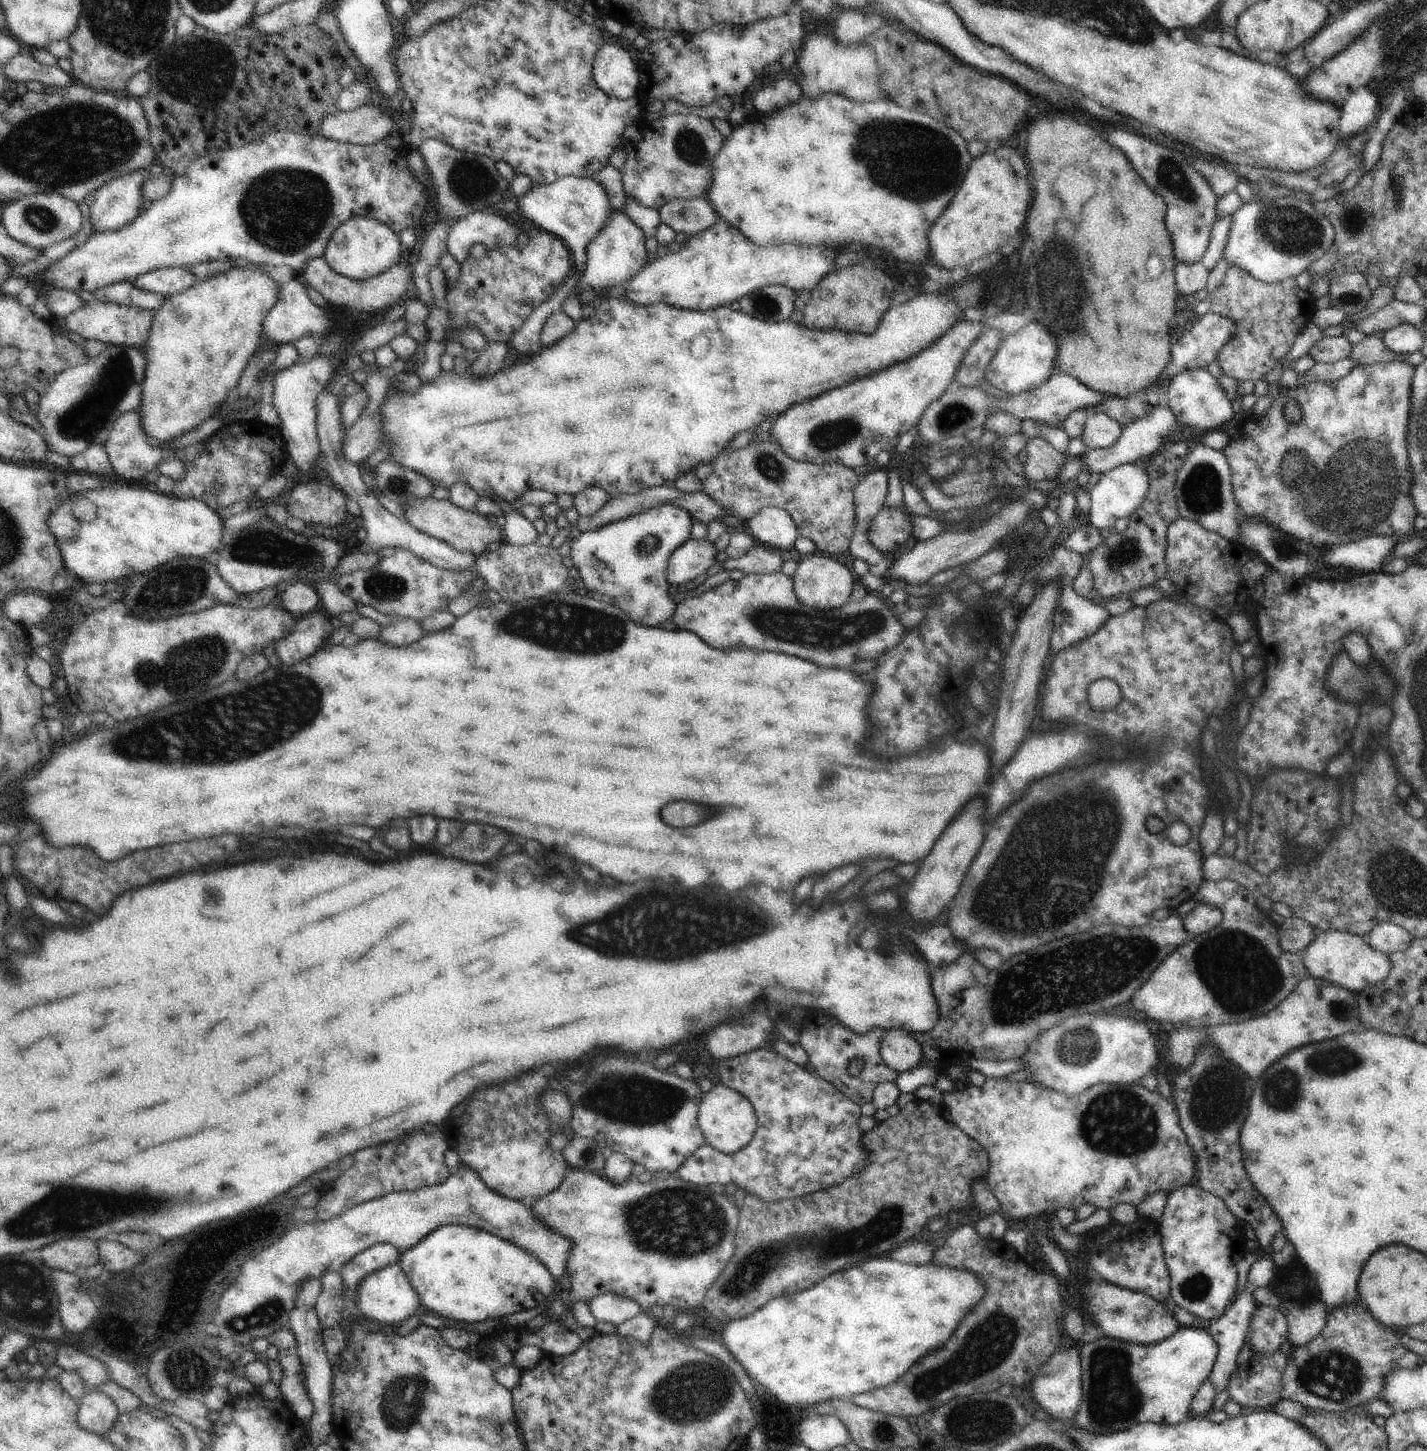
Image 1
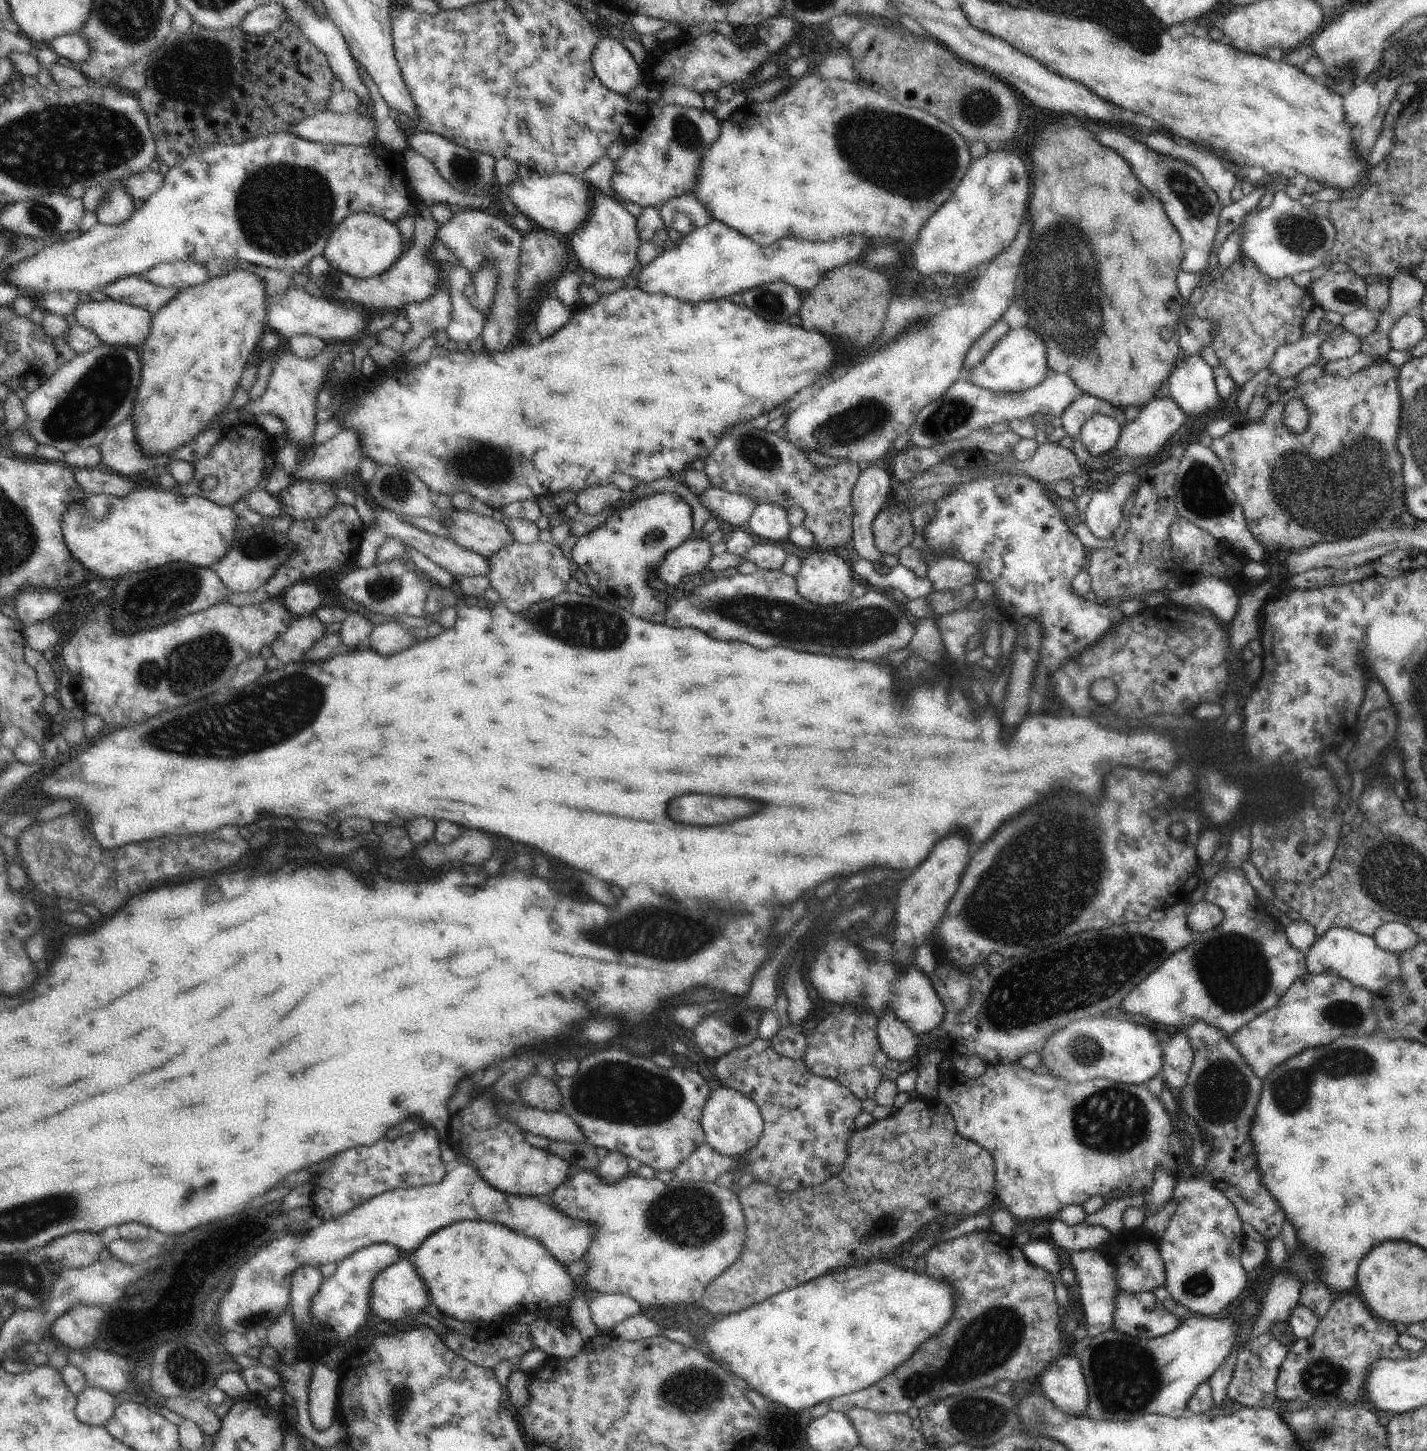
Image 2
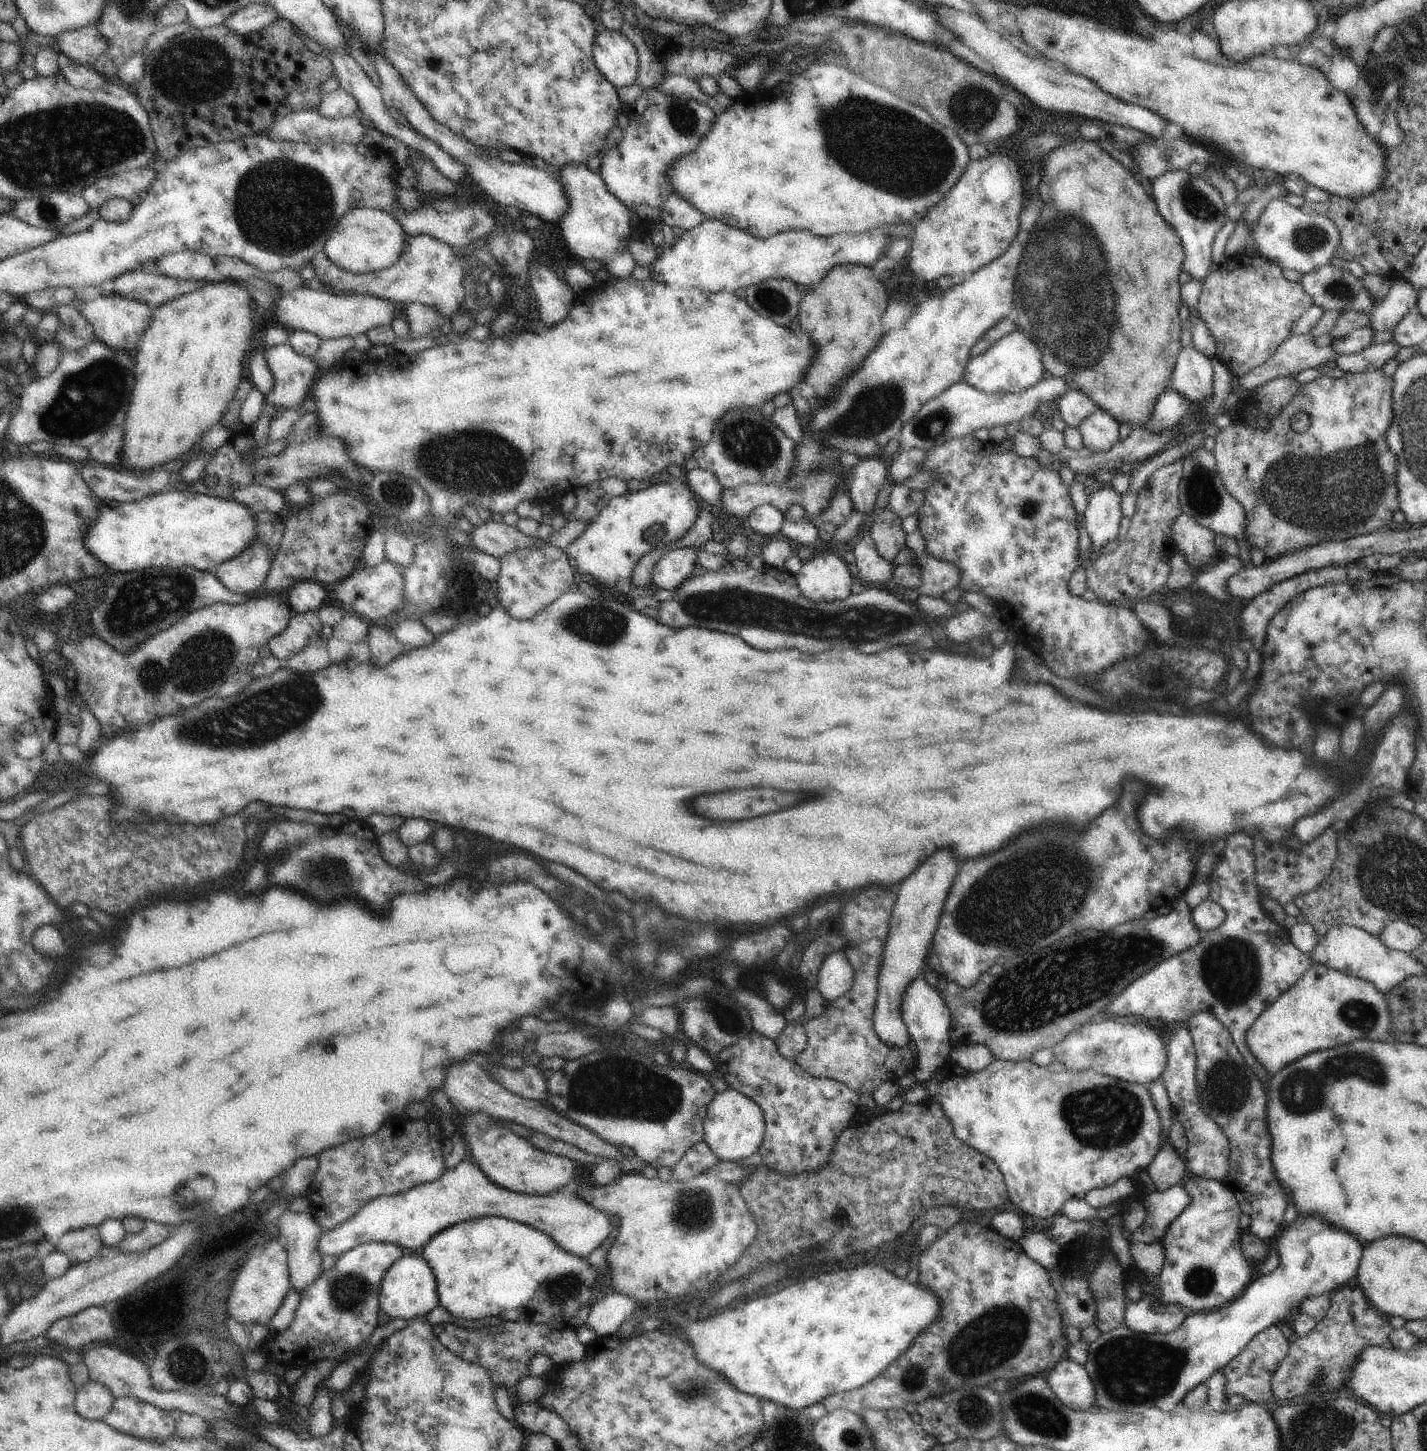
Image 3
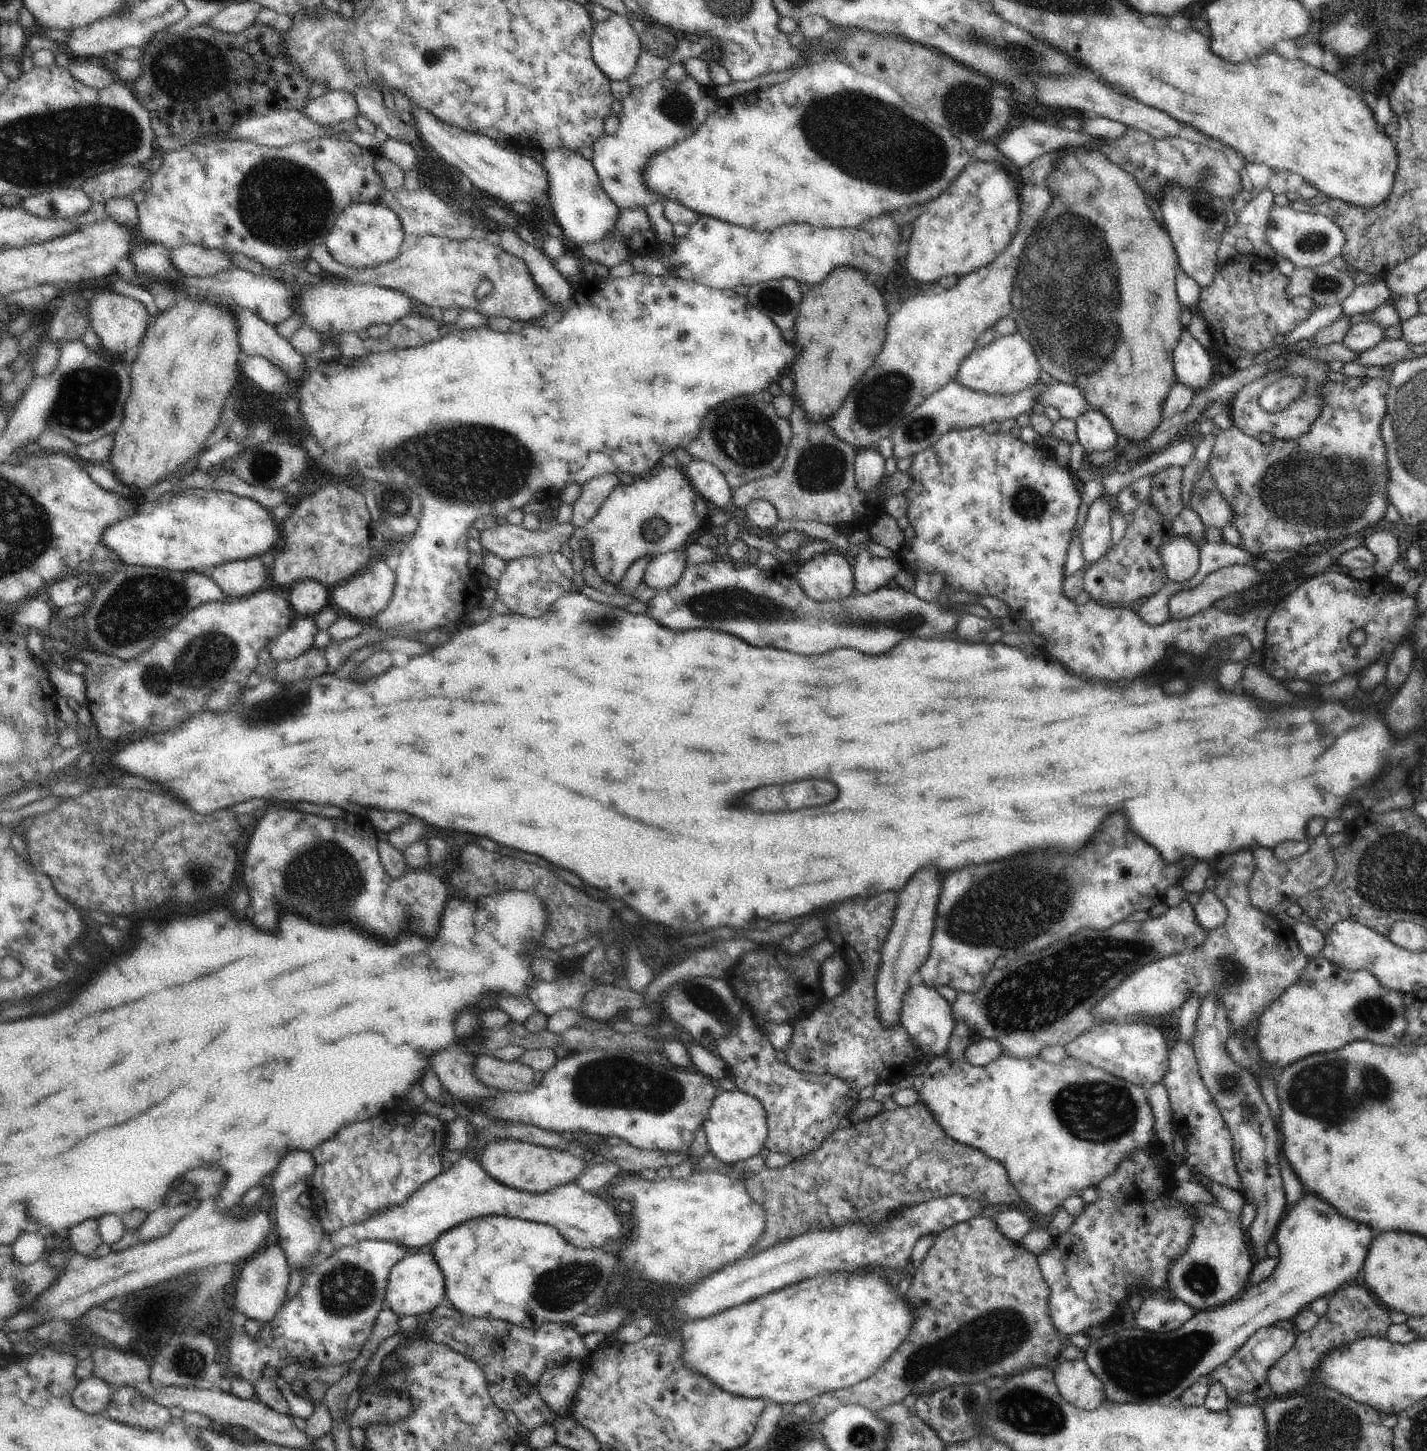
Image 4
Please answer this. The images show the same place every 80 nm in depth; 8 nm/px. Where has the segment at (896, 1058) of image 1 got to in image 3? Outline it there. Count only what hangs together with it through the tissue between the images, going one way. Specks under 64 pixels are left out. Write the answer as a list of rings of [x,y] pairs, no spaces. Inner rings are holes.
[[[946,848],[936,850],[912,876],[900,884],[900,894],[890,920],[890,936],[887,936],[883,960],[879,970],[878,986],[875,990],[873,1028],[875,1033],[891,1049],[913,1048],[907,1026],[903,1023],[900,1003],[903,992],[916,977],[922,974],[923,960],[928,956],[938,920],[954,884],[954,878],[962,862]]]

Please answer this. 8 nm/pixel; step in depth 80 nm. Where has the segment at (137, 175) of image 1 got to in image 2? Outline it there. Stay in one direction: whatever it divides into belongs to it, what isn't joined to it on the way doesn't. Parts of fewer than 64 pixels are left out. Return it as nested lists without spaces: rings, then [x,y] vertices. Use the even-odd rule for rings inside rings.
[[[122,181],[109,185],[104,197],[96,210],[98,223],[103,225],[119,225],[126,222],[131,210],[138,205]]]

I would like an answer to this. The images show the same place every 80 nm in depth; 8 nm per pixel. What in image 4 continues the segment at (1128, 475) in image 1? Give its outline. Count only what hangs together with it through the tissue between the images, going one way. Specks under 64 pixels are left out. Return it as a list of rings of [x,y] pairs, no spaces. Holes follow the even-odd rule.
[[[1104,494],[1090,503],[1084,526],[1082,526],[1081,540],[1086,568],[1089,567],[1089,564],[1092,564],[1093,567],[1094,563],[1112,547],[1110,522],[1117,510],[1108,503],[1106,495]]]

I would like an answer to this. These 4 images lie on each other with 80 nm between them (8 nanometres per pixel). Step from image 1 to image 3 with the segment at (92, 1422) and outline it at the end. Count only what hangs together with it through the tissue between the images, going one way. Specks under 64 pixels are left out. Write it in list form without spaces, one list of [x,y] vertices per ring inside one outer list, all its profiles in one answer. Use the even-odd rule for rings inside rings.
[[[88,1380],[76,1393],[76,1412],[82,1418],[104,1421],[104,1417],[111,1411],[114,1400],[107,1386]]]

